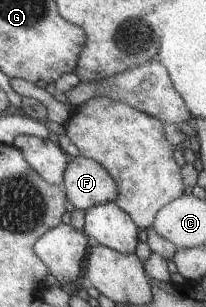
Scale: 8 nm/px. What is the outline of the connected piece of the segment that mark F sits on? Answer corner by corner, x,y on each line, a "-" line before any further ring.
82,155
70,158
62,186
67,200
75,209
82,210
114,201
120,191
117,181
97,160

